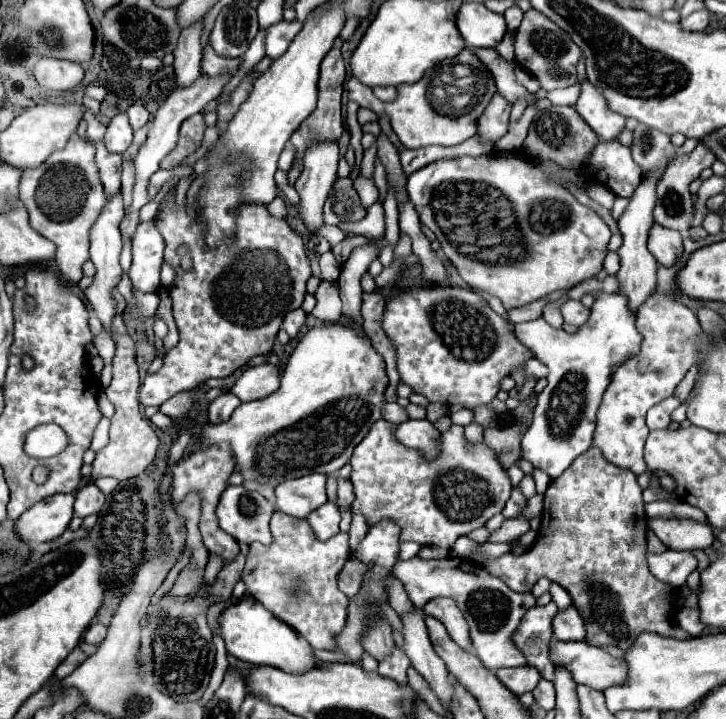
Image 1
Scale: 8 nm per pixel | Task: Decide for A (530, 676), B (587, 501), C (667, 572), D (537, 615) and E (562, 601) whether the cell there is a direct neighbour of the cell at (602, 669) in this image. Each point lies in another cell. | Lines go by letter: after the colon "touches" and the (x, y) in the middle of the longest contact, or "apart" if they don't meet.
A: apart
B: touches (592, 643)
C: apart
D: touches (547, 654)
E: apart

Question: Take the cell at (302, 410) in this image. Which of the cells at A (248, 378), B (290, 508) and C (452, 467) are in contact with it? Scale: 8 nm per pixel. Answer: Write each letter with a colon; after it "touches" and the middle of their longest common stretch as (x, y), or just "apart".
A: touches (266, 395)
B: touches (301, 476)
C: touches (363, 438)

